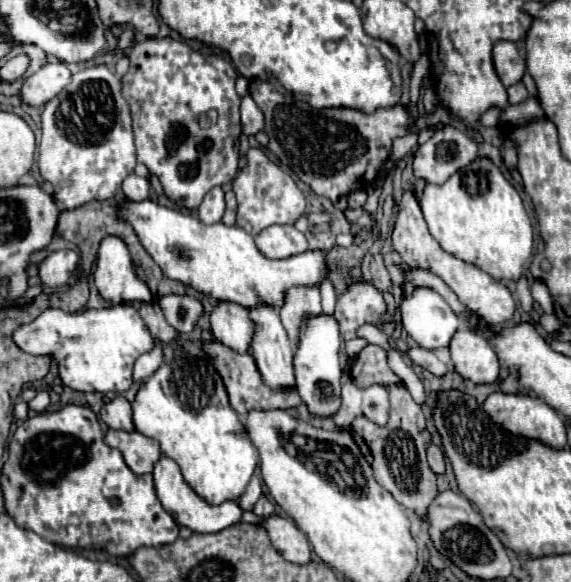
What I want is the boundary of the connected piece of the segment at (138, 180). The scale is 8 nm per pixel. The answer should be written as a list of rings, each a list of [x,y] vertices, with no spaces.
[[[129,174],[123,182],[123,194],[129,198],[129,200],[147,200],[149,194],[151,194],[151,184],[149,180],[137,176],[137,174]]]

